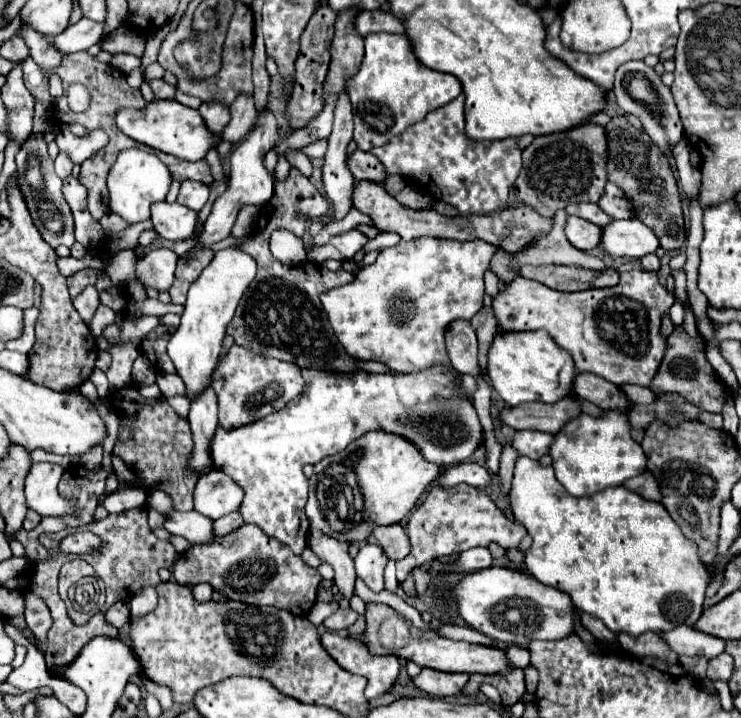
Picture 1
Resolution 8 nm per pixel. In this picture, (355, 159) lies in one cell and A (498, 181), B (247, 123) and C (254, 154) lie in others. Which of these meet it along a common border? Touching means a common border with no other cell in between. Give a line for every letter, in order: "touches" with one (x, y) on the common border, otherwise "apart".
A: touches (380, 162)
B: apart
C: apart

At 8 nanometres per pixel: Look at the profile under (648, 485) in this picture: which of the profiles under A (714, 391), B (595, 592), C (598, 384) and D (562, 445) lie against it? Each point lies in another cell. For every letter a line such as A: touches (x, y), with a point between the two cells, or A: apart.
A: apart
B: touches (639, 495)
C: apart
D: touches (633, 476)

